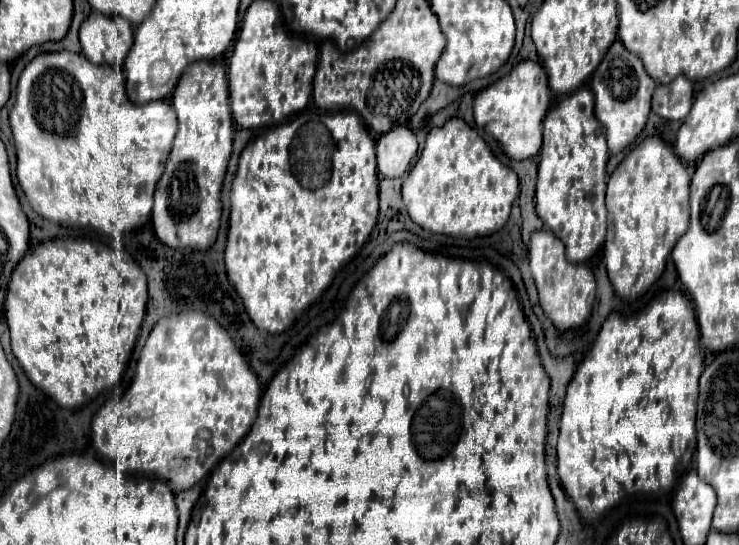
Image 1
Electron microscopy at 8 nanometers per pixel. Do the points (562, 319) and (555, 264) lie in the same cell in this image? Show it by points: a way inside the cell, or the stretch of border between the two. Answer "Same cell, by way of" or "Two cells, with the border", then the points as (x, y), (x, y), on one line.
Same cell, by way of (558, 291)

